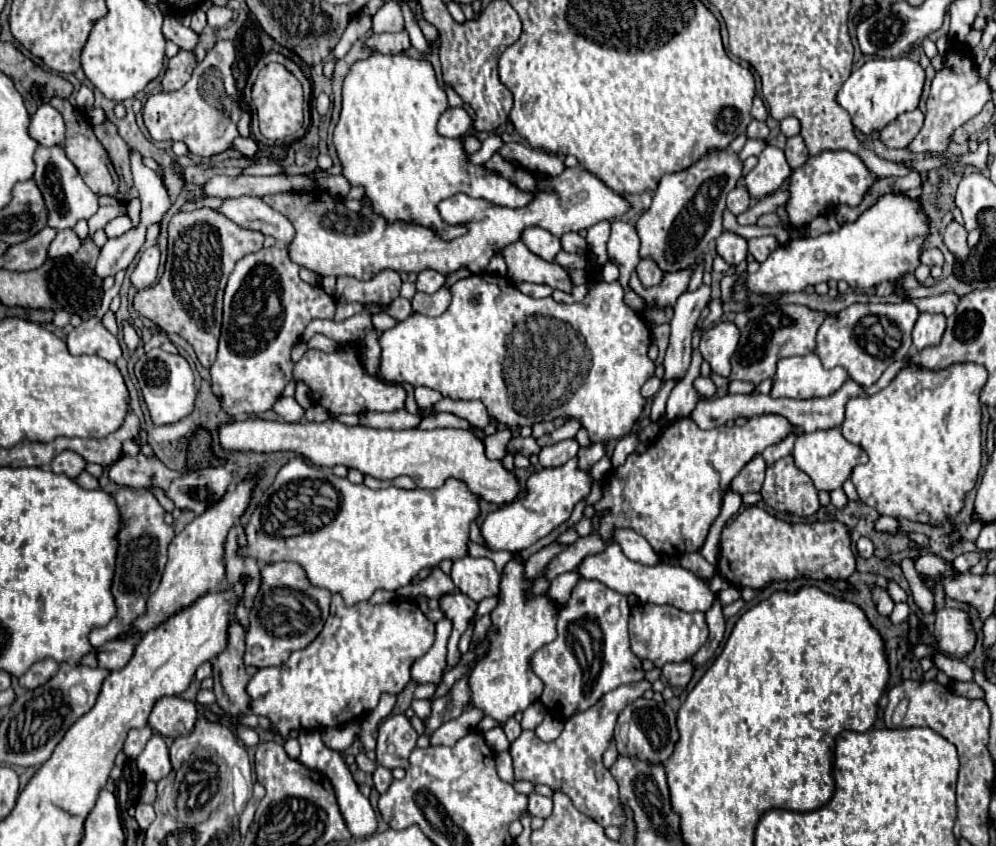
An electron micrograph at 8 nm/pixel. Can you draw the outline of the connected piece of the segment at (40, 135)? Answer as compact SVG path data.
M41 104L35 114L31 116L29 134L41 144L41 146L57 146L65 140L65 126L61 114L51 104Z

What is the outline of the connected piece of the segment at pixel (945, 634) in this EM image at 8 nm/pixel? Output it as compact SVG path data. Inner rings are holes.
M941 608L937 612L935 638L939 648L953 658L967 656L977 642L977 634L969 614L957 608Z

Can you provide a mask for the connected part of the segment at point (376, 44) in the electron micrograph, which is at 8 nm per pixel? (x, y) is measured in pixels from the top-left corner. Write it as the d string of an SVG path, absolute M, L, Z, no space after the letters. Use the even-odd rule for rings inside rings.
M397 32L397 34L375 34L373 38L367 40L367 46L383 52L383 54L397 54L405 48L411 46L407 32Z

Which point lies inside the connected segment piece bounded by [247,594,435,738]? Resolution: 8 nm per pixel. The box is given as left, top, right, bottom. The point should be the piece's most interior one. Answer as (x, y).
(363, 651)

